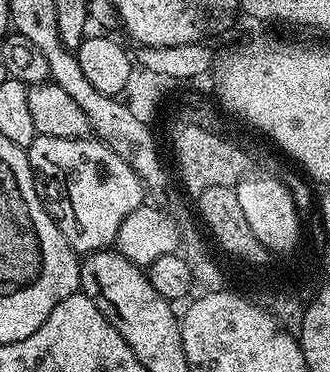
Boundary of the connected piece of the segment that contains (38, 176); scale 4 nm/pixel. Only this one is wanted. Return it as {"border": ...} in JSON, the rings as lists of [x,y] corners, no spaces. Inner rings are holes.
{"border":[[[37,134],[28,148],[30,167],[34,169],[34,177],[40,187],[40,193],[47,210],[54,218],[54,223],[68,240],[75,254],[85,256],[95,254],[98,250],[113,247],[118,240],[120,224],[136,208],[144,205],[144,187],[136,176],[136,172],[112,148],[95,140],[93,137],[65,138],[64,136],[44,136]]]}

